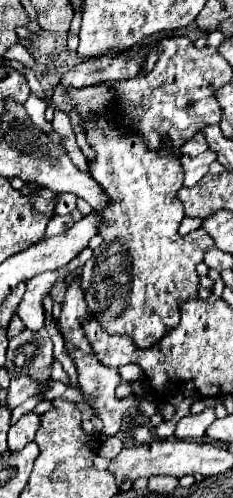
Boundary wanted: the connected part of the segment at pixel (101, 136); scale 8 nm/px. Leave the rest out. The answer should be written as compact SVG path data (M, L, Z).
M54 86L52 94L56 106L64 112L72 108L78 110L82 128L90 146L96 150L96 160L90 162L92 178L106 188L108 196L114 200L114 208L110 212L100 212L104 222L110 226L100 226L100 236L104 238L102 246L94 250L94 256L80 270L80 286L84 290L84 300L92 318L102 326L102 330L110 334L128 334L136 346L154 346L158 344L158 316L162 318L164 332L170 332L180 322L180 304L184 300L192 300L198 296L200 276L196 274L196 264L204 260L204 254L214 248L212 236L206 236L204 228L198 228L186 236L178 234L178 226L182 220L182 204L174 200L174 192L182 188L182 166L178 164L176 154L158 156L148 150L142 138L132 136L130 132L122 132L114 120L110 120L110 104L114 102L114 94L110 86L94 86L86 90L62 88Z

